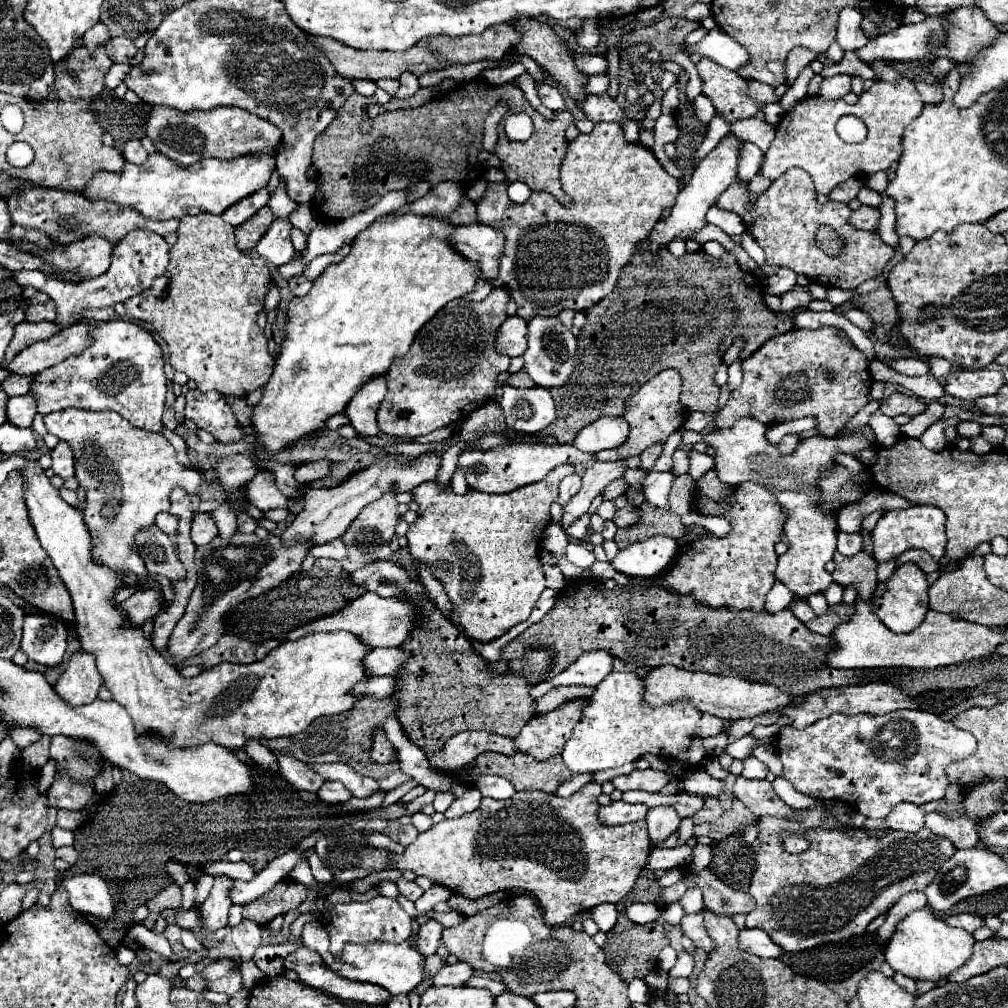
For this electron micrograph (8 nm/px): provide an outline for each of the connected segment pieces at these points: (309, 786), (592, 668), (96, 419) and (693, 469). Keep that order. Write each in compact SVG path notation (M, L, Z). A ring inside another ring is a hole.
M271 750L271 754L277 758L279 762L279 770L281 774L287 778L289 784L307 790L307 792L317 792L321 788L321 776L315 774L313 770L305 768L305 764L301 764L299 760L293 760L289 754L283 754L279 750Z
M589 652L579 656L565 672L557 674L553 680L534 686L530 695L538 699L558 686L593 686L595 688L611 672L611 668L613 668L611 654Z
M63 410L47 414L45 426L49 434L65 440L75 454L75 478L87 492L83 516L91 534L93 560L113 570L121 586L129 586L125 584L125 574L131 572L137 576L137 582L131 586L139 590L147 588L149 572L139 556L135 534L153 526L159 512L169 512L169 496L175 488L199 494L201 472L179 464L175 448L161 434L135 428L121 414Z
M696 450L688 452L690 458L690 467L688 474L697 481L707 470L713 468L713 458L706 453L700 453Z

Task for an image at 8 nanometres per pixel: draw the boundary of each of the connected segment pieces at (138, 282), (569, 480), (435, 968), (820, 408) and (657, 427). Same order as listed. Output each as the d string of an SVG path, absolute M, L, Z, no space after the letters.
M133 230L115 246L111 266L103 276L97 276L93 280L85 280L85 282L79 282L79 284L67 284L67 286L59 280L47 278L39 270L19 270L19 272L13 272L13 278L15 278L17 284L29 284L29 286L49 294L49 298L57 306L57 318L55 318L53 324L69 328L69 326L73 326L81 320L79 316L85 310L113 306L115 302L123 302L125 298L141 294L143 290L147 290L153 284L155 278L159 278L165 272L167 264L169 264L167 242L161 236L157 236L155 232Z
M575 472L575 474L569 474L567 478L561 480L561 486L559 486L559 500L557 500L557 502L559 502L559 504L569 502L569 498L579 492L579 488L581 488L581 476L579 476L577 472Z
M435 953L431 956L425 958L424 964L424 980L422 983L416 988L416 991L419 995L423 994L427 988L432 986L432 979L437 974L437 972L441 969L443 963L440 956Z
M823 326L817 330L793 328L785 334L767 340L757 352L753 352L749 358L743 360L743 382L737 390L731 392L727 404L717 412L715 428L719 430L731 428L739 418L745 416L757 418L767 426L811 416L817 420L817 432L825 438L831 438L869 402L871 384L873 378L869 374L867 356L857 348L853 348L851 344L843 342L833 326Z
M671 368L659 372L653 380L649 380L639 390L635 390L625 400L625 410L621 414L629 424L629 438L613 450L599 452L597 460L607 462L607 460L621 460L621 458L629 458L629 456L639 456L643 450L651 448L653 444L659 444L659 442L665 444L667 438L673 432L677 432L689 416L689 410L681 404L679 396L681 396L681 376L677 370L671 370Z

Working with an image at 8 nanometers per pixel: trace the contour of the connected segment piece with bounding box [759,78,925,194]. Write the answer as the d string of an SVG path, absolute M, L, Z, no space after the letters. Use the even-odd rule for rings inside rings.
M901 78L901 82L895 84L877 80L869 90L865 90L859 96L857 104L847 104L843 100L823 100L819 96L803 98L791 112L783 114L781 122L777 124L775 140L771 142L765 154L759 174L769 180L775 180L787 168L799 166L805 172L809 172L819 194L829 194L837 184L849 178L865 178L879 170L887 170L891 162L901 158L903 130L907 124L911 124L911 120L915 120L921 114L923 106L925 102L917 94L909 78ZM845 114L855 114L865 122L865 142L847 144L837 136L835 124Z

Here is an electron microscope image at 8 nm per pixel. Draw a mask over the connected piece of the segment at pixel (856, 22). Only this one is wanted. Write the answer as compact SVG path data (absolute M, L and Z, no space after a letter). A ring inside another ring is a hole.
M843 8L839 14L837 44L847 52L847 50L859 50L867 42L869 40L861 30L861 12L853 8Z

